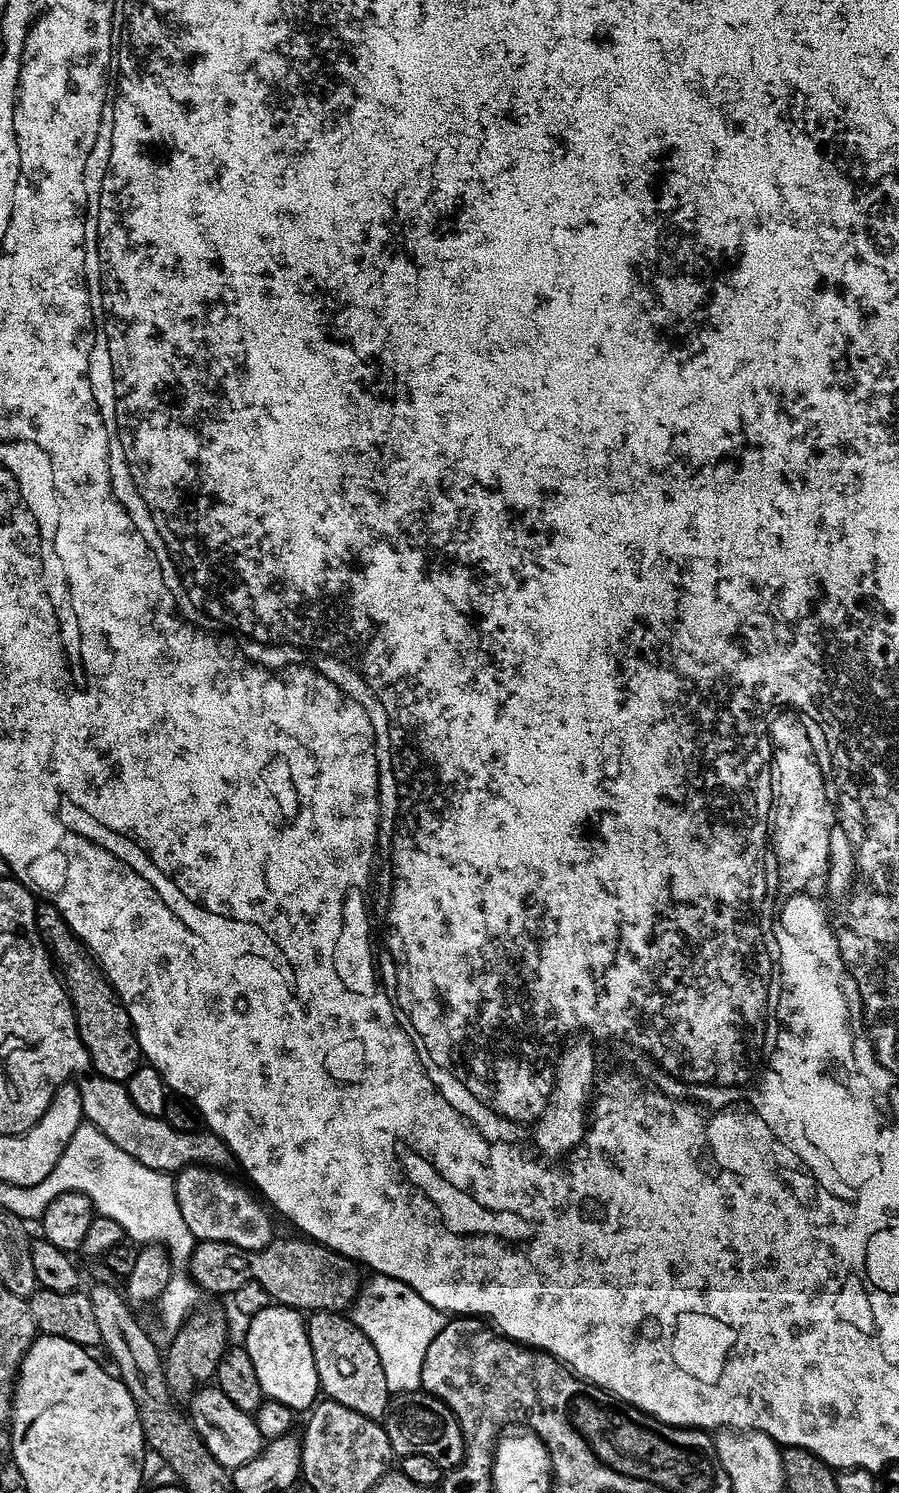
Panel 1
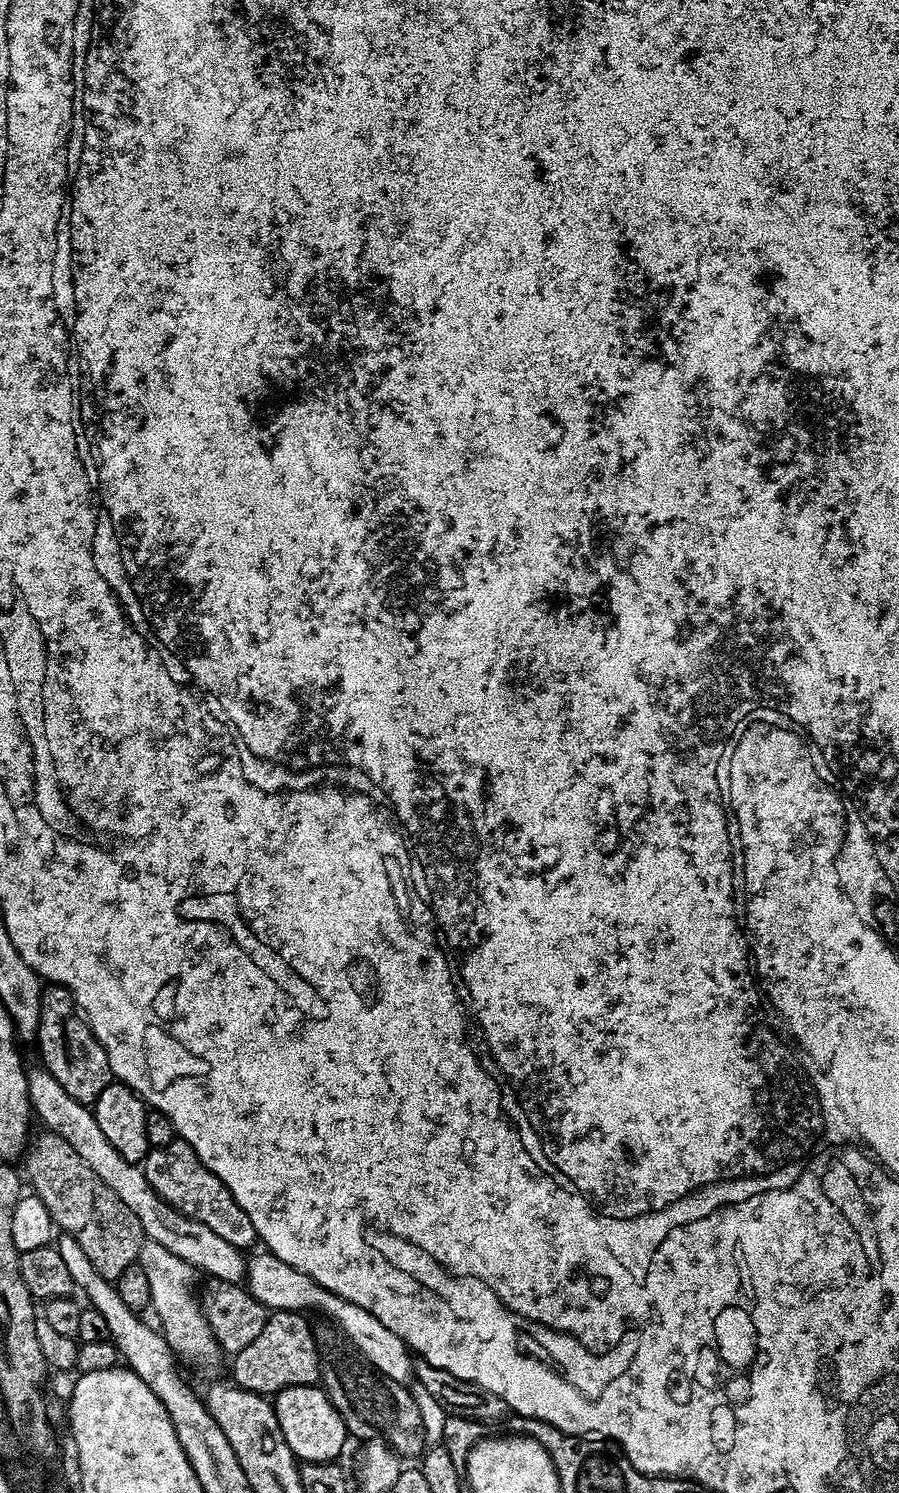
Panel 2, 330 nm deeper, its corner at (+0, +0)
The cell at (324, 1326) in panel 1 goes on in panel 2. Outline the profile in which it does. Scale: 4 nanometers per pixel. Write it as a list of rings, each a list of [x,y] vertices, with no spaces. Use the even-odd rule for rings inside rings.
[[[273,1311],[266,1326],[262,1326],[262,1334],[231,1357],[231,1383],[265,1398],[290,1386],[315,1385],[322,1376],[320,1347],[316,1345],[316,1332],[308,1325],[306,1317],[299,1311]]]

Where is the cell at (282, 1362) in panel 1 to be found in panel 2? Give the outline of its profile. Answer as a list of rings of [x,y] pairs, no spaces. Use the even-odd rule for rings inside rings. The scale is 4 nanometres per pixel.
[[[299,1384],[283,1388],[281,1392],[275,1393],[274,1407],[278,1426],[282,1426],[282,1438],[286,1438],[297,1461],[310,1464],[335,1461],[336,1455],[343,1450],[344,1443],[350,1440],[350,1433],[344,1426],[344,1419],[328,1399],[328,1394],[323,1387]]]

